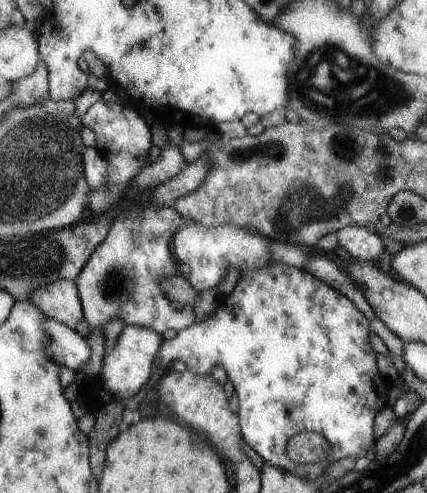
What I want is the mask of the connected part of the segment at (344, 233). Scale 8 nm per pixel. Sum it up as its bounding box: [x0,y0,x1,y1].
[335,226,387,262]

